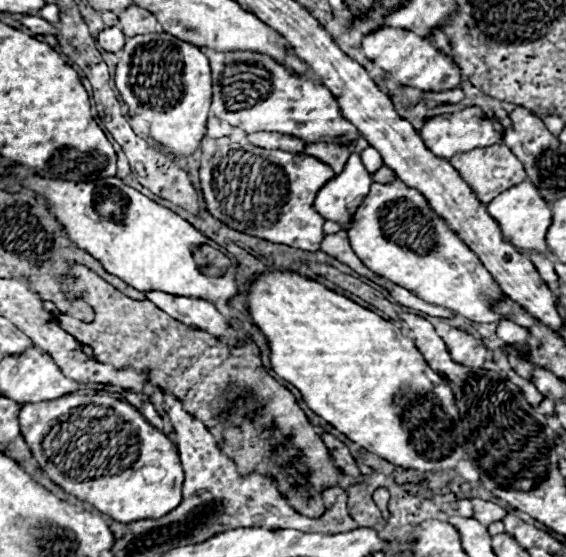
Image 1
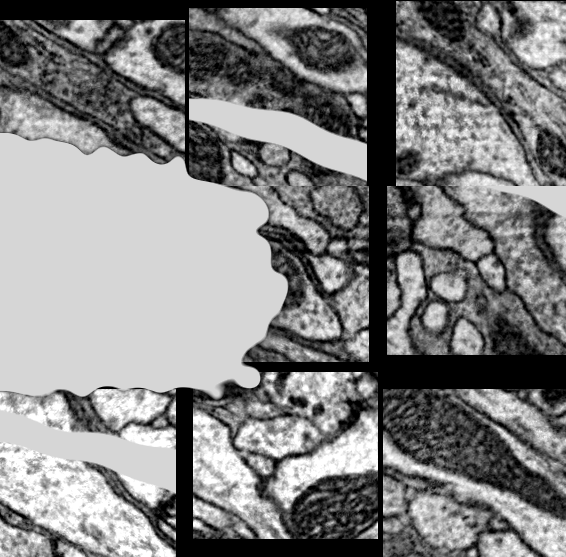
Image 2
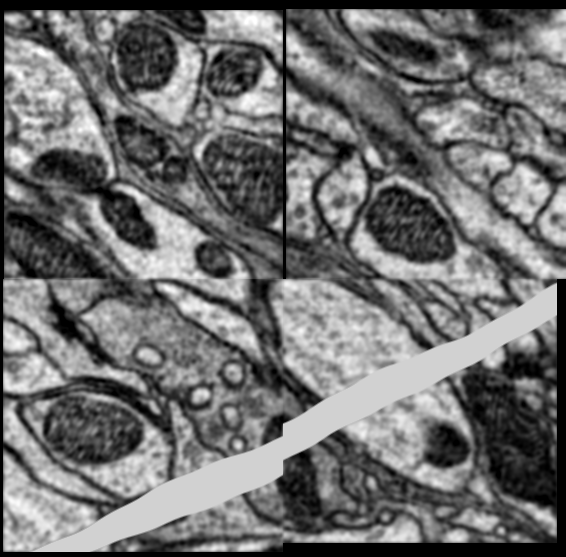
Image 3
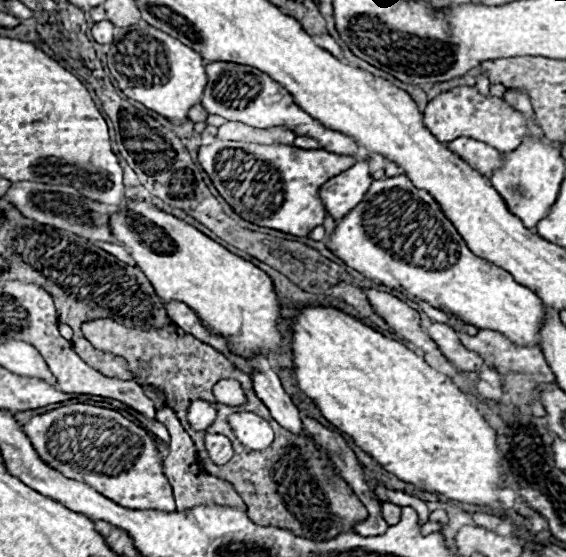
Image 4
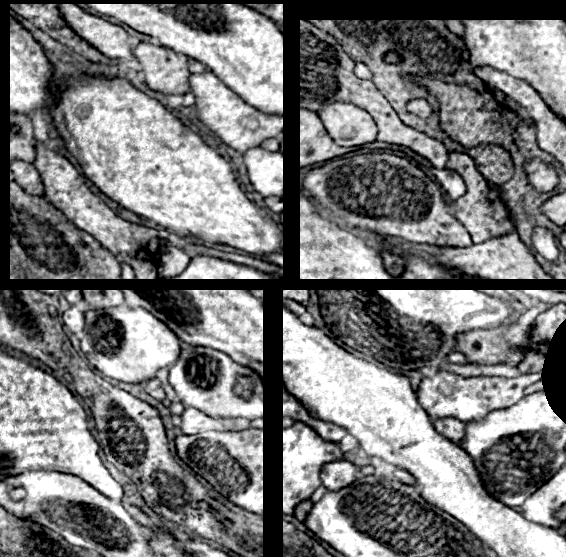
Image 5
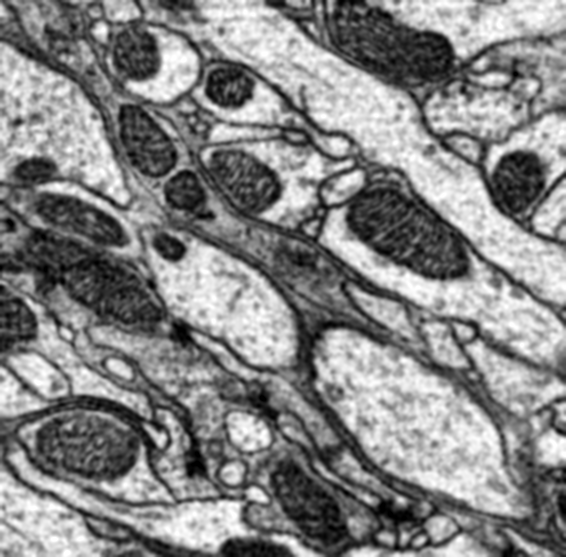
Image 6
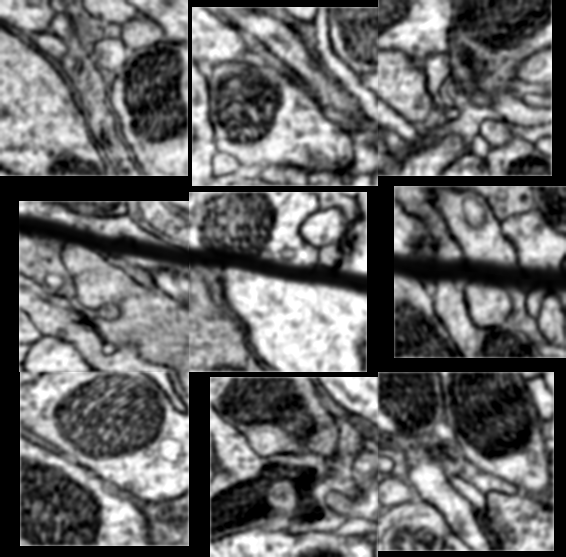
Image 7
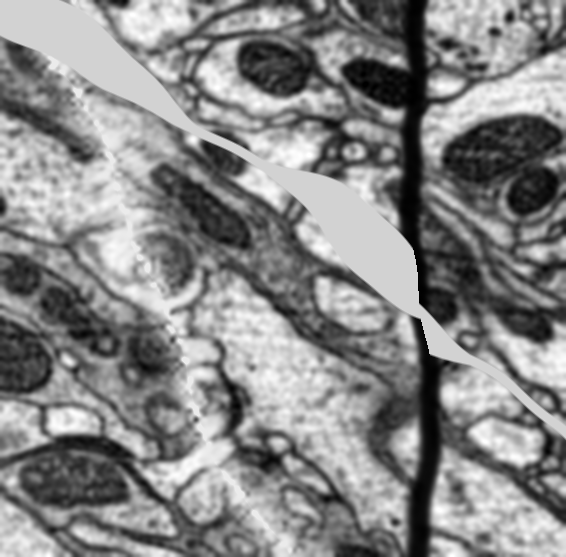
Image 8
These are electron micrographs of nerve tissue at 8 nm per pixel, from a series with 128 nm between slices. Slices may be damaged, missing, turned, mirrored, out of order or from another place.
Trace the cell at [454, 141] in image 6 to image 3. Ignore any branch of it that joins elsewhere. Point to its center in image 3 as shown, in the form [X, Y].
[482, 166]

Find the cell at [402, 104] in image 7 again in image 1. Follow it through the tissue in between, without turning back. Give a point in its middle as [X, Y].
[413, 60]

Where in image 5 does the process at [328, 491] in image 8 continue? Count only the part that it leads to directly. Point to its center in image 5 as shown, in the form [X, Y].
[26, 177]

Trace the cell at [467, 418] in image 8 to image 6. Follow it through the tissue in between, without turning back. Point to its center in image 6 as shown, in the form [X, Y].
[512, 383]

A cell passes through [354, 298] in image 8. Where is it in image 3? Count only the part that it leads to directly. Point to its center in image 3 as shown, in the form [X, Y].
[517, 455]

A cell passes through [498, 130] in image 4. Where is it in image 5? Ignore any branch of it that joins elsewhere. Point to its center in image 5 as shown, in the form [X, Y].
[472, 398]

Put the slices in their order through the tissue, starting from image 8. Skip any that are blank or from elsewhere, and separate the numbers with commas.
8, 2, 5, 6, 4, 3, 1, 7

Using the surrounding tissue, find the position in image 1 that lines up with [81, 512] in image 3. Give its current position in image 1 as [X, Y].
[83, 527]

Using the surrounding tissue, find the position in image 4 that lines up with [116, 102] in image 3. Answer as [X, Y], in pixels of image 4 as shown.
[119, 108]

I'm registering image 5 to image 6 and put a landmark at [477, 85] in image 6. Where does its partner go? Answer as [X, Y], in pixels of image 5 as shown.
[476, 374]

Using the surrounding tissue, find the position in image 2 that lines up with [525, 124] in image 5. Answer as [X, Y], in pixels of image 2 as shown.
[419, 195]

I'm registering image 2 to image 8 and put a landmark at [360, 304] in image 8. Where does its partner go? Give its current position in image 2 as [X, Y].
[170, 114]

